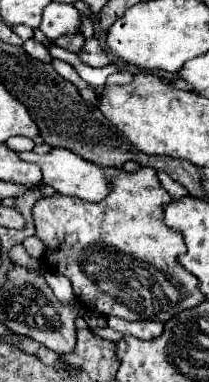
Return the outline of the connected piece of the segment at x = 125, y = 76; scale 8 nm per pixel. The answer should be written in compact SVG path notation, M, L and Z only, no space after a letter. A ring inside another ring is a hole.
M128 71L116 72L107 77L105 87L111 84L119 84L119 85L127 84L127 83L132 82L133 79L134 79L134 75Z

